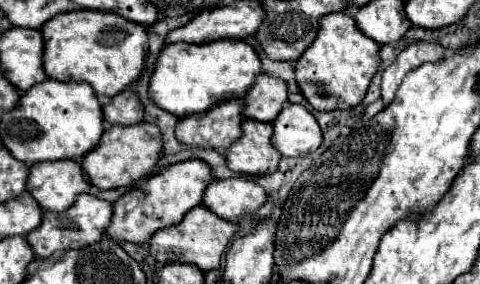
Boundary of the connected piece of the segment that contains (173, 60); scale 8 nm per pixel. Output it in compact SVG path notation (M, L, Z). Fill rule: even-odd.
M219 39L213 43L201 43L201 45L193 45L193 43L167 43L163 47L163 51L157 57L155 63L155 71L149 79L149 95L153 99L153 103L157 107L161 107L163 111L169 111L177 117L185 117L185 115L193 115L193 113L201 113L211 109L213 105L227 101L227 99L241 99L245 97L247 89L255 83L255 77L261 73L261 61L255 53L255 49L251 45L247 45L245 41L237 41L237 39Z

